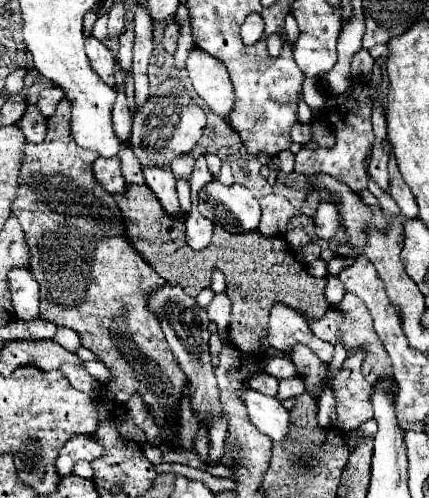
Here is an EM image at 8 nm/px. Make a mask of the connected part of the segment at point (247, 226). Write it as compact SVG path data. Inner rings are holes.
M214 180L206 184L200 192L198 210L202 216L210 218L214 224L228 232L248 232L256 230L260 222L260 206L252 192L242 184L224 186Z

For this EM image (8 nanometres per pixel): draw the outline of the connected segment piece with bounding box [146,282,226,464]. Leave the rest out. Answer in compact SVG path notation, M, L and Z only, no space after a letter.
M164 284L156 290L152 290L146 296L148 302L148 310L158 318L166 340L172 348L172 352L176 354L176 360L180 364L180 368L184 370L188 382L190 382L190 400L194 404L194 412L198 414L198 420L202 422L204 416L208 416L208 412L216 412L216 420L210 420L208 426L210 430L210 460L208 464L216 464L222 456L222 446L224 446L224 434L226 434L226 420L224 416L220 416L220 402L218 402L218 386L216 386L216 376L214 376L214 368L210 364L210 354L208 354L208 314L204 308L200 308L196 304L196 300L192 296L188 296L184 292L184 288L180 284Z

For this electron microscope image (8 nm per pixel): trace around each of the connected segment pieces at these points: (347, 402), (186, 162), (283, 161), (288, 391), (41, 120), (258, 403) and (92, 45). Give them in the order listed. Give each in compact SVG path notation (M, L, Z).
M364 350L354 352L347 356L342 364L342 370L334 376L332 380L332 388L334 388L334 398L336 398L336 414L338 414L338 422L336 426L340 426L344 432L350 432L354 428L358 428L362 422L372 418L372 402L370 396L374 392L372 384L366 382L362 378L362 362L364 361Z
M178 156L172 160L172 172L176 178L190 178L192 172L192 156Z
M282 150L282 152L278 154L278 160L280 160L280 168L282 168L282 172L290 174L290 172L294 170L294 154L292 154L290 150Z
M292 378L292 380L280 380L280 388L278 388L278 398L286 400L290 396L300 396L306 392L306 384L300 378Z
M30 104L26 116L22 116L18 126L26 134L28 142L42 142L48 132L48 118L44 118L42 112L34 104Z
M248 390L242 400L248 408L248 418L252 424L264 432L274 444L284 444L290 430L290 414L278 398L268 398L260 392Z
M86 36L84 38L86 42L86 54L90 58L90 66L92 70L108 84L108 86L114 86L114 64L116 64L116 58L114 58L114 52L98 38L94 36Z

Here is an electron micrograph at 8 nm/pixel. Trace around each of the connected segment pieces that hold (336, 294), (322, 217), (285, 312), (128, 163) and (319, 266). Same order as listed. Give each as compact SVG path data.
M328 276L326 278L326 300L334 306L336 302L340 302L342 300L342 296L344 296L344 286L340 286L340 280L336 278L336 276Z
M328 198L320 200L316 216L314 216L314 232L322 240L332 240L340 228L340 216L336 212L336 204Z
M276 302L270 310L268 342L278 350L292 350L296 344L304 344L324 364L330 364L334 358L334 346L316 338L308 328L304 316L284 302Z
M122 148L118 154L122 160L122 176L126 178L126 182L128 184L142 184L144 182L142 166L136 160L136 154L132 154L132 148Z
M316 258L312 264L308 264L308 272L310 272L312 276L326 278L326 276L328 276L328 264L326 264L322 258Z

